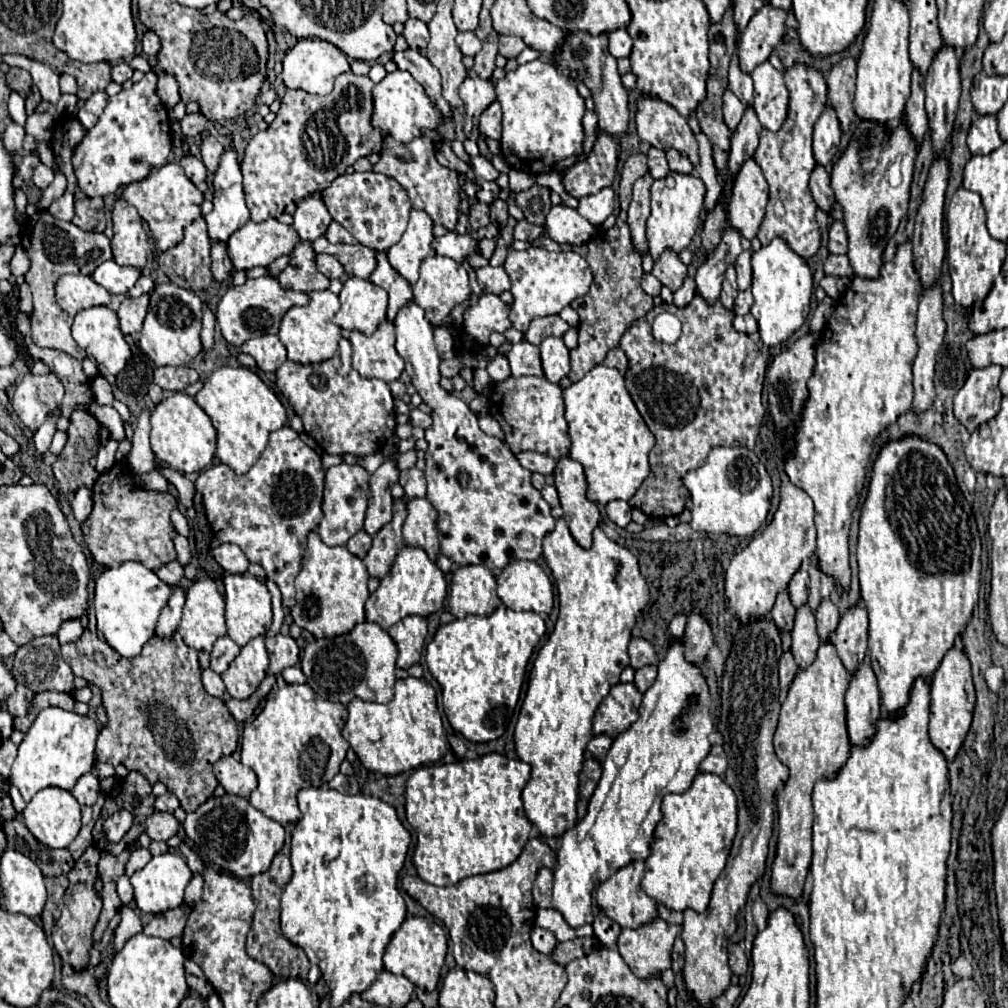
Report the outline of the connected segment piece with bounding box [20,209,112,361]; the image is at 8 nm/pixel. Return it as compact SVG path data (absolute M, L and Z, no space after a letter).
M40 209L36 211L34 217L26 219L26 223L22 225L20 245L26 249L30 257L30 271L26 273L26 283L30 285L32 297L34 297L34 311L30 317L32 319L32 339L36 341L36 345L64 351L72 355L74 359L82 361L86 357L86 351L82 351L70 335L72 317L64 309L60 309L58 303L54 301L54 285L66 273L92 275L100 263L112 259L110 239L104 233L82 231L74 223L54 219L50 217L48 211Z

